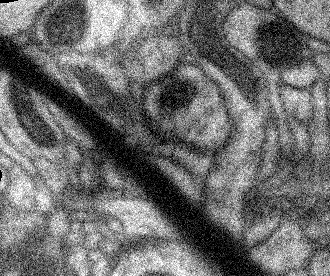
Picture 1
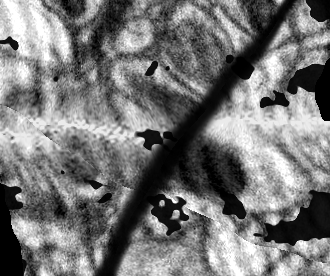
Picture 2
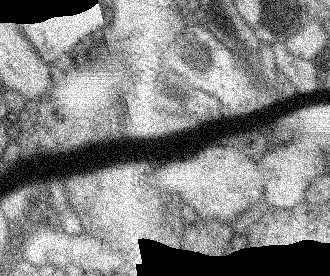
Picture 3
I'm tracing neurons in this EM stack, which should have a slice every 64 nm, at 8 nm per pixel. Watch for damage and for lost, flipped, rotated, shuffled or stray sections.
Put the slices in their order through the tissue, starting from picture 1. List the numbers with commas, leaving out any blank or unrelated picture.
1, 3, 2

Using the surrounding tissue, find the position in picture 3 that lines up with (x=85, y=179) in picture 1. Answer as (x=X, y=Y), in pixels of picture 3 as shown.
(x=41, y=202)

